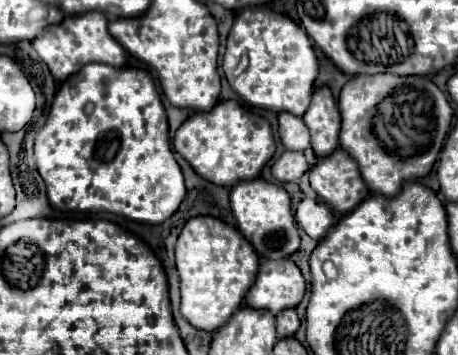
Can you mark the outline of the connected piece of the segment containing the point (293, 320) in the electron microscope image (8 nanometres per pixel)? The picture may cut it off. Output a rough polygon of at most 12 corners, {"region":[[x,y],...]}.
{"region":[[294,308],[276,314],[278,338],[294,336],[300,320]]}

